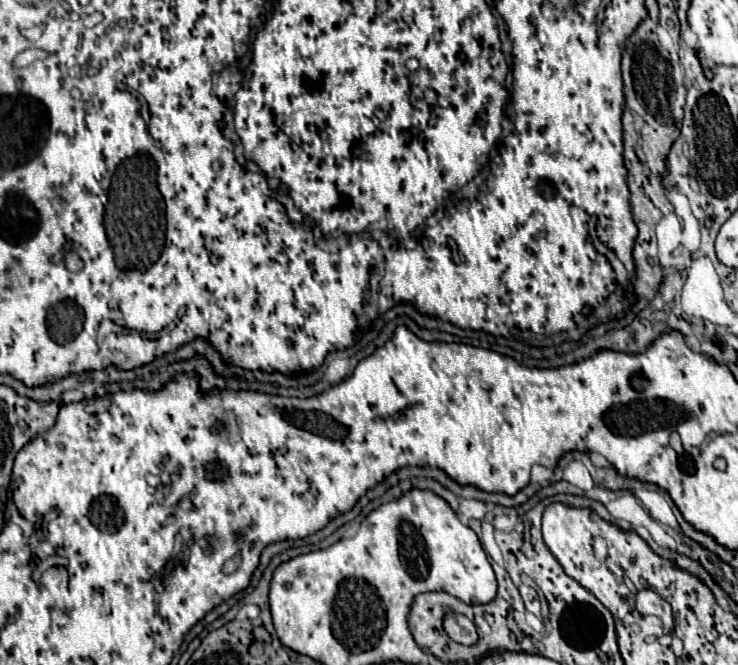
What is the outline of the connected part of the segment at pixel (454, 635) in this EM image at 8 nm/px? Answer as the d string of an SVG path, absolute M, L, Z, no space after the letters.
M450 614L450 618L446 618L446 632L454 642L460 642L466 646L474 646L478 642L474 622L462 614Z

